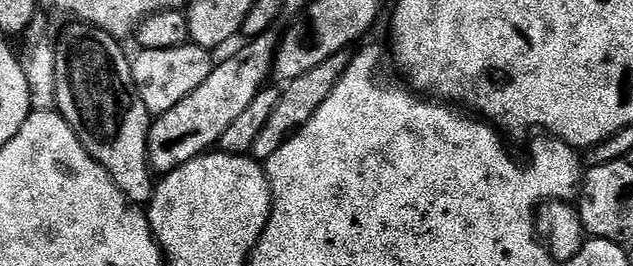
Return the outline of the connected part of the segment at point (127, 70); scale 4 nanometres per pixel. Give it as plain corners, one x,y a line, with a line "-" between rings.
70,23
54,49
56,109
122,194
134,205
146,207
154,198
156,184
148,159
152,118
136,91
131,58
122,45
119,38
94,25

